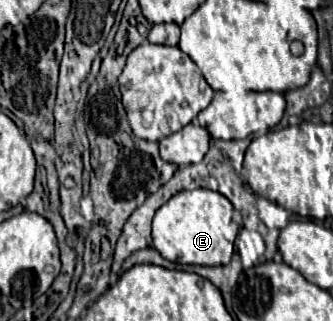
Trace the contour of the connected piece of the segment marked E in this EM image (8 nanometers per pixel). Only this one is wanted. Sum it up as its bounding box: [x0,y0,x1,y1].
[152,190,242,266]

